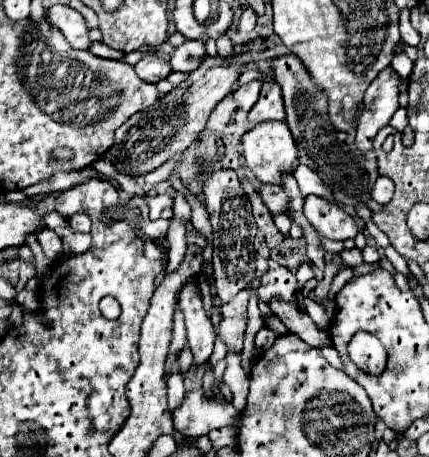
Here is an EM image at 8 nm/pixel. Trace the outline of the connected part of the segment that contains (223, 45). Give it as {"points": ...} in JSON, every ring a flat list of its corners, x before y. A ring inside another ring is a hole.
{"points":[[224,33,216,40,218,55,220,57,231,57,231,55,235,54,234,44]]}

